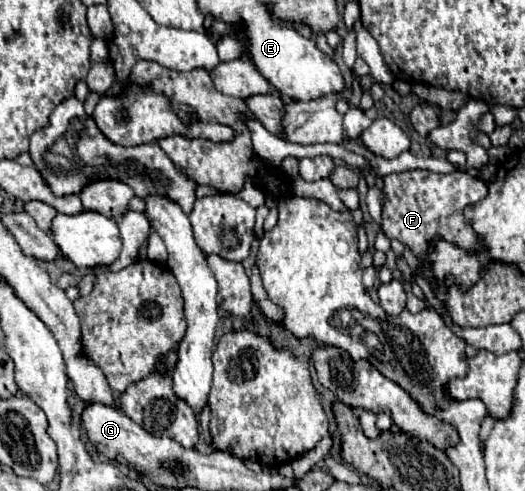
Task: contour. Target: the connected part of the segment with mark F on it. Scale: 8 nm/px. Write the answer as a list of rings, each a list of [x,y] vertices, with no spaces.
[[[419,169],[403,171],[403,173],[391,173],[391,175],[383,177],[383,181],[385,181],[385,195],[387,195],[385,205],[383,205],[383,231],[387,233],[389,239],[397,239],[397,241],[409,245],[417,257],[423,257],[431,249],[431,241],[437,237],[447,239],[447,241],[451,241],[451,243],[455,243],[467,251],[477,249],[477,235],[471,229],[471,225],[465,221],[463,207],[487,197],[487,183],[485,181],[471,177],[463,171],[441,175],[441,173],[419,171]]]

